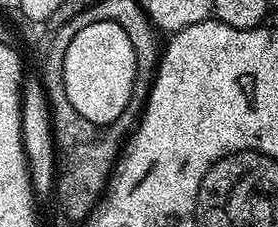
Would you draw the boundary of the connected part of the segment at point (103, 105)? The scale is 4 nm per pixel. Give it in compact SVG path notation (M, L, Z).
M114 19L97 21L72 34L63 58L63 88L81 119L104 124L121 117L135 92L133 45L121 24Z

